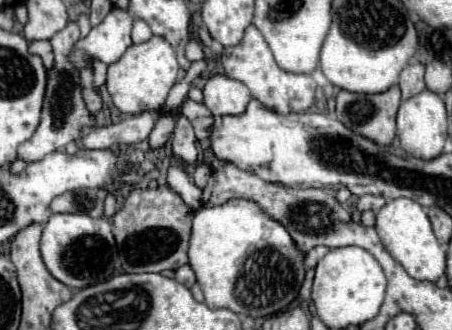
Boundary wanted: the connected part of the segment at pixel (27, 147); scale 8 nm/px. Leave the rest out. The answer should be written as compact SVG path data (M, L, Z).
M68 23L66 29L58 31L50 43L54 49L54 67L48 71L48 83L46 83L46 95L42 105L42 119L34 135L18 147L18 157L24 161L40 161L44 155L62 151L66 143L78 141L84 127L96 127L96 115L86 107L82 97L82 85L80 85L80 71L70 61L70 53L74 51L76 41L80 39L80 31L76 23Z

